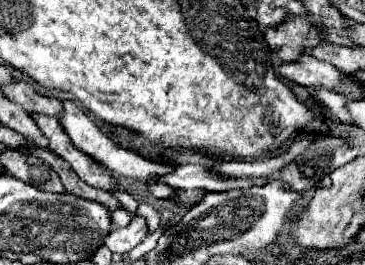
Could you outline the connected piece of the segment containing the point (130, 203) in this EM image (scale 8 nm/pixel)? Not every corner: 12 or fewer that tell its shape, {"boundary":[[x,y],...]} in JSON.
{"boundary":[[124,189],[114,195],[120,199],[130,215],[136,215],[140,201],[128,195]]}

